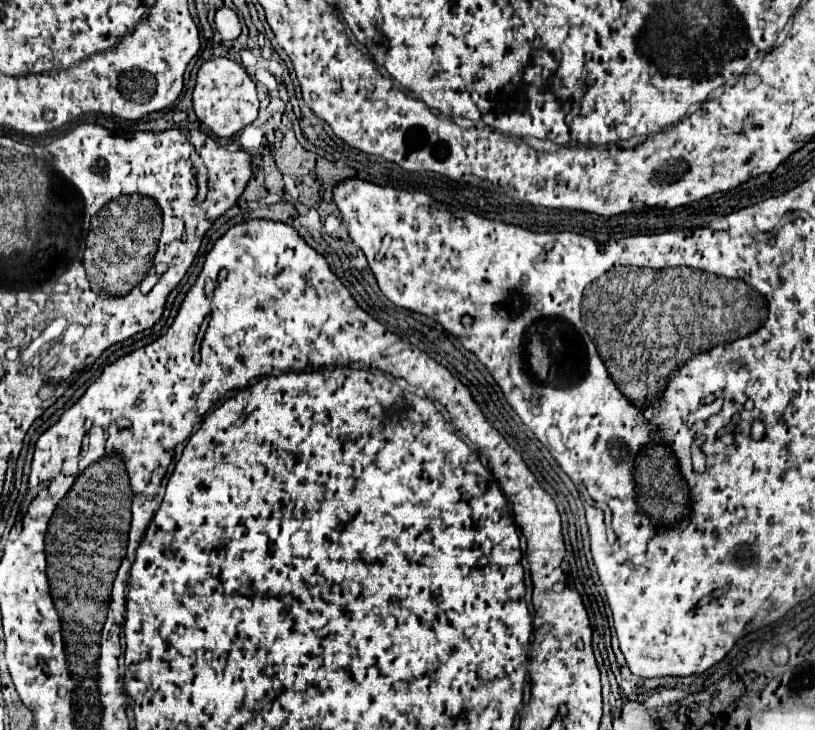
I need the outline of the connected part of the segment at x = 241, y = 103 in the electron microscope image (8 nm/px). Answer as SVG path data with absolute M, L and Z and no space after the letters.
M227 57L211 59L201 65L197 85L193 91L193 109L201 123L205 123L217 137L233 137L239 129L253 123L259 109L255 83L241 63Z

